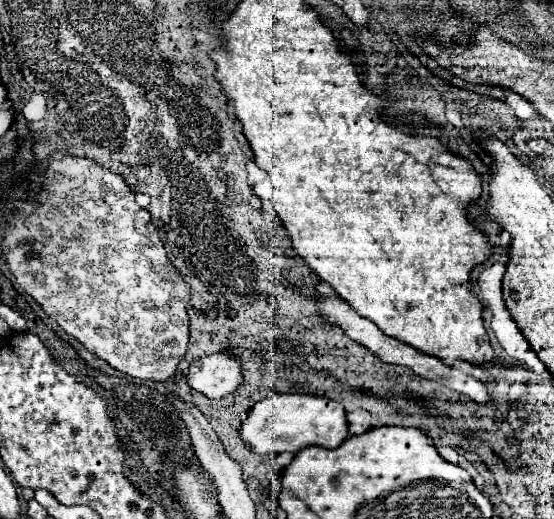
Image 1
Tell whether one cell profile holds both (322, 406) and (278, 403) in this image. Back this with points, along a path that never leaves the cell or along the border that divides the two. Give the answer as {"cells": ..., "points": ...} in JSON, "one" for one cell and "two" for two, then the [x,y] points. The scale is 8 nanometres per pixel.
{"cells":"one","points":[[312,413]]}

